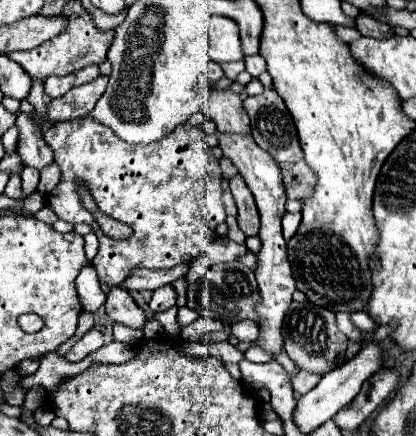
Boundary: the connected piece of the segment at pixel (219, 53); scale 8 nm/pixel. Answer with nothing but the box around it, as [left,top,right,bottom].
[209,16,243,64]

